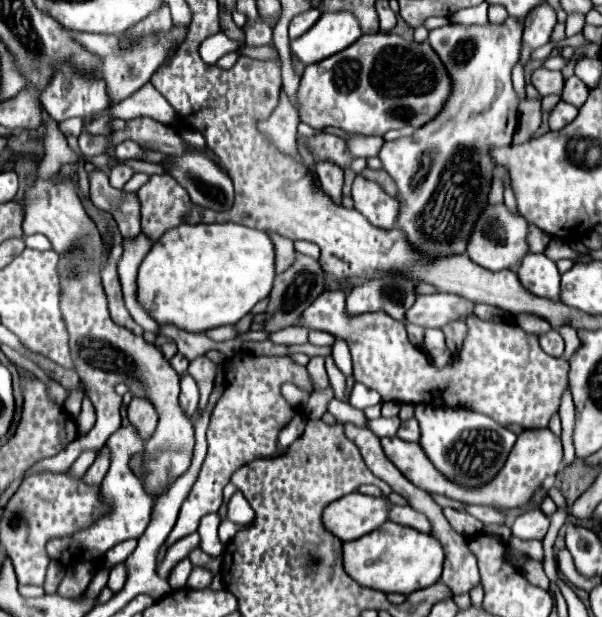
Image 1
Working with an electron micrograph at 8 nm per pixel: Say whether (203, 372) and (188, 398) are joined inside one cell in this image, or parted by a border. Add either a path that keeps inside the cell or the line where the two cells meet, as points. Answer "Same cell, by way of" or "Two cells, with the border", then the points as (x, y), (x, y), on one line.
Two cells, with the border (187, 373), (191, 374), (192, 378), (195, 378), (198, 381), (198, 387), (200, 388), (200, 400), (195, 416)

